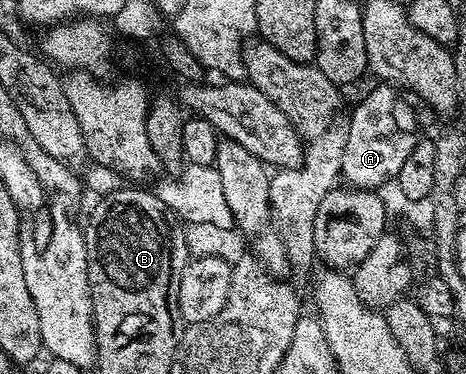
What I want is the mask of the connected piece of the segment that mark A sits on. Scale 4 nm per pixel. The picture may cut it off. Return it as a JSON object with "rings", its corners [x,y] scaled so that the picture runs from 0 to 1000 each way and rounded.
{"rings":[[[818,219],[764,283],[740,342],[745,364],[730,460],[747,500],[803,511],[854,473],[878,409],[903,372],[895,305],[867,259],[878,265],[854,233]]]}

